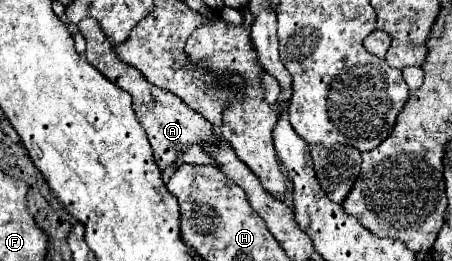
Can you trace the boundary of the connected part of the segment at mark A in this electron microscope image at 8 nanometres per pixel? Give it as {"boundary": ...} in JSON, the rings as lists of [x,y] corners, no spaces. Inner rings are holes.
{"boundary":[[[82,20],[78,24],[78,28],[86,40],[86,60],[94,68],[98,68],[110,82],[114,82],[118,88],[126,90],[132,96],[132,104],[134,104],[132,110],[134,110],[138,122],[144,126],[144,132],[148,136],[152,152],[154,152],[154,160],[160,170],[176,164],[178,156],[184,154],[190,146],[208,144],[208,140],[216,138],[212,124],[208,124],[208,120],[204,120],[204,116],[200,116],[196,110],[188,108],[176,94],[152,86],[140,72],[136,72],[136,68],[118,60],[112,44],[108,44],[108,40],[104,38],[96,20]]]}

